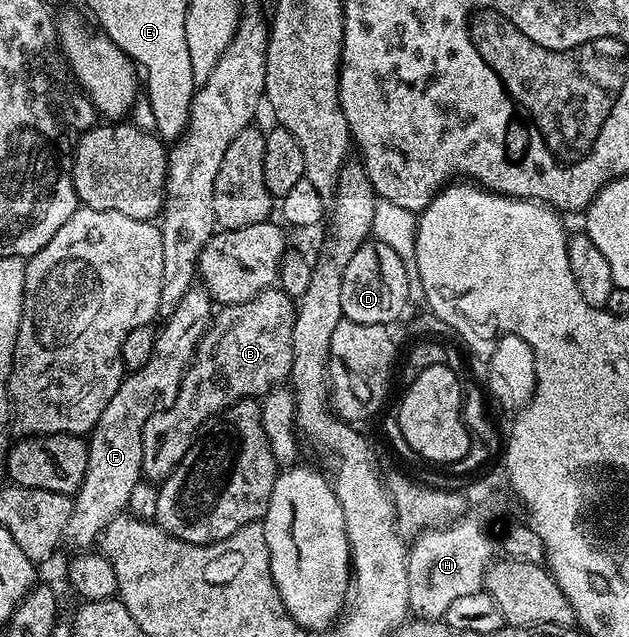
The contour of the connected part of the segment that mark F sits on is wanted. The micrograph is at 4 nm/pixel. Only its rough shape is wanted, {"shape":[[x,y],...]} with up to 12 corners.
{"shape":[[183,294],[151,358],[87,436],[65,540],[88,549],[143,480],[143,426],[172,404],[214,301]]}

